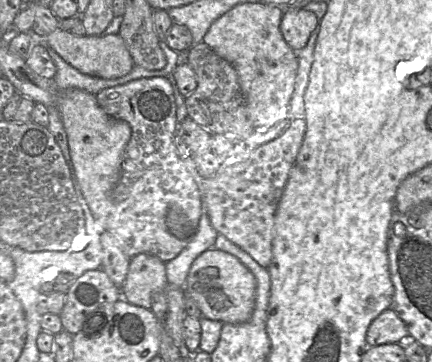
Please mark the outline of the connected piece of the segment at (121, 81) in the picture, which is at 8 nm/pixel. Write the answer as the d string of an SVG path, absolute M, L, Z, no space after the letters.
M47 49L57 69L54 81L59 89L76 88L97 95L107 88L124 85L133 81L153 79L152 77L130 77L132 72L126 76L110 80L92 77L79 72L65 62L53 49Z

